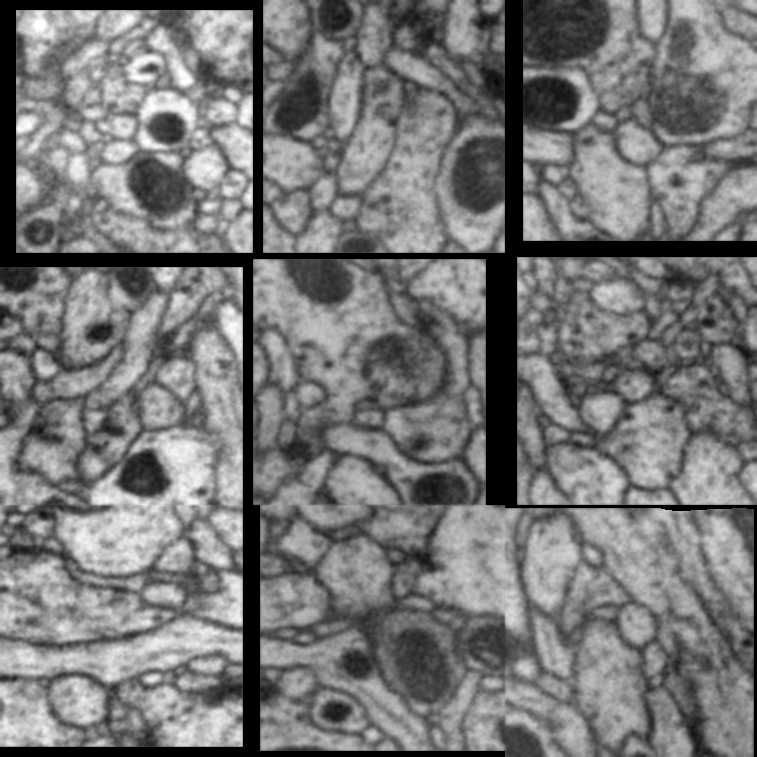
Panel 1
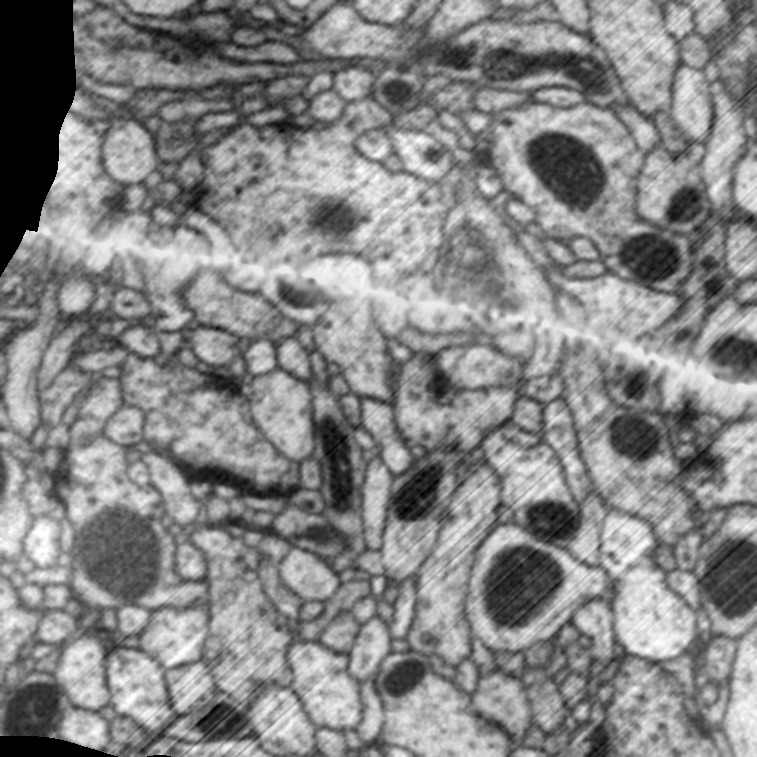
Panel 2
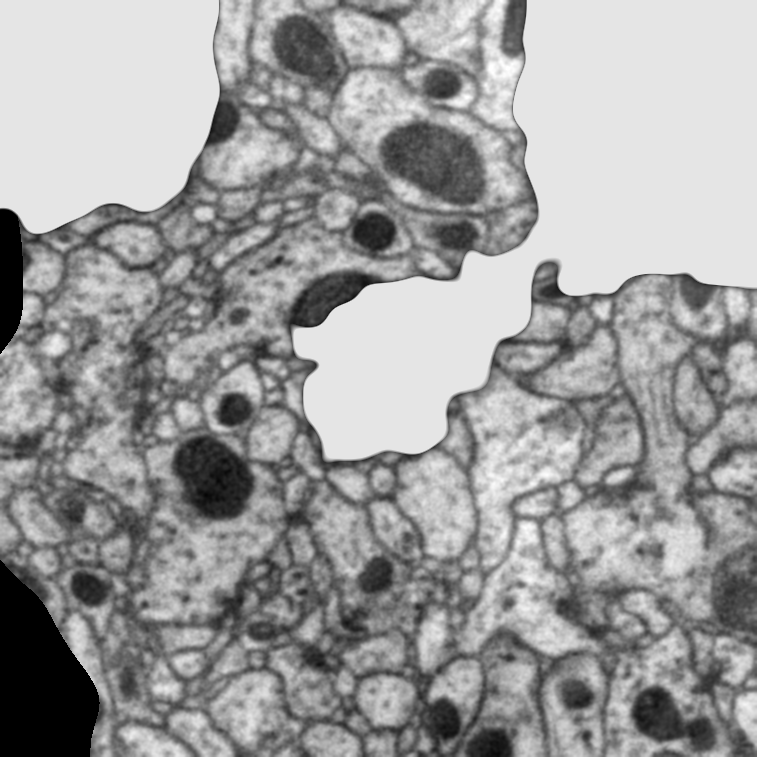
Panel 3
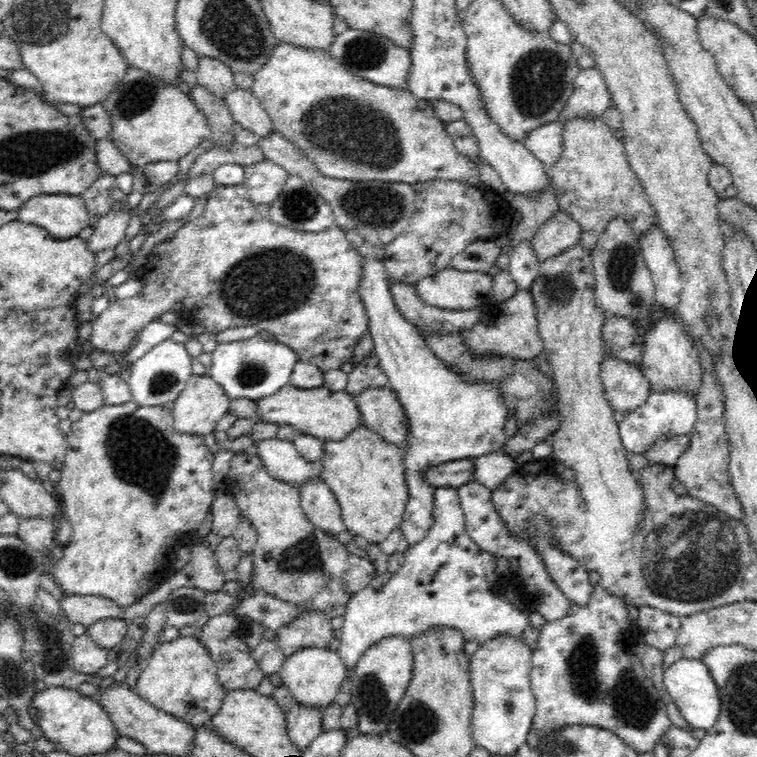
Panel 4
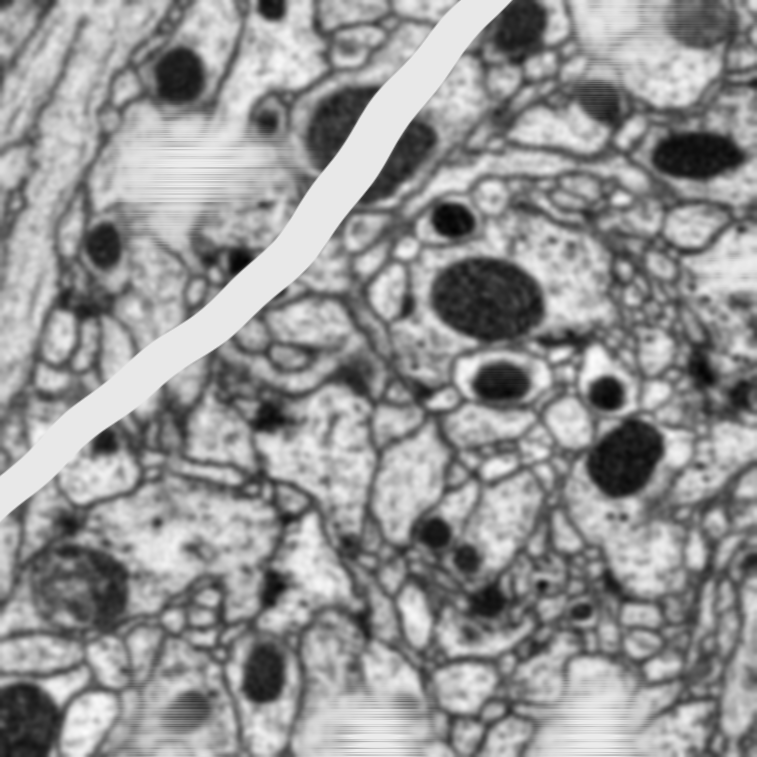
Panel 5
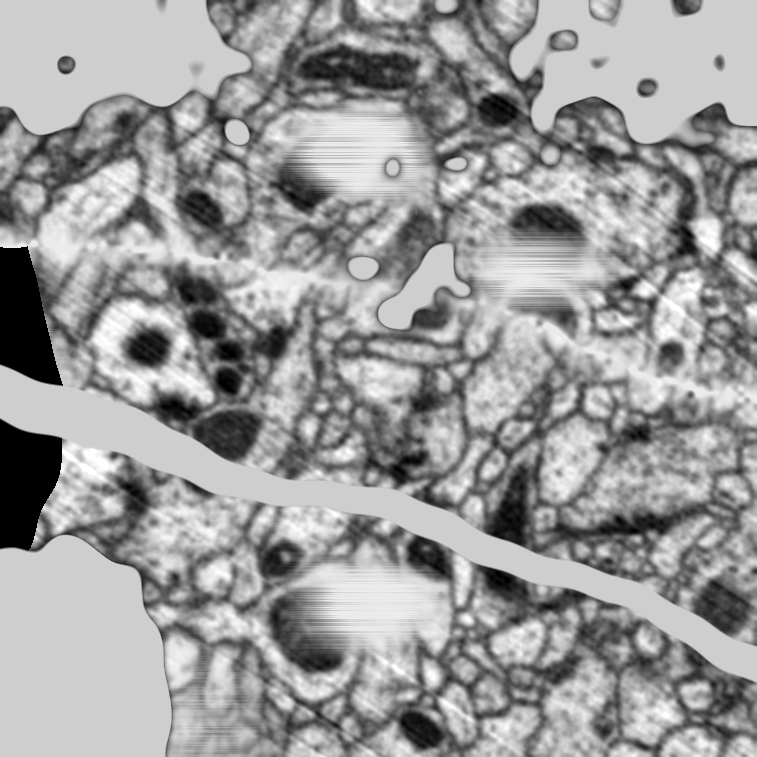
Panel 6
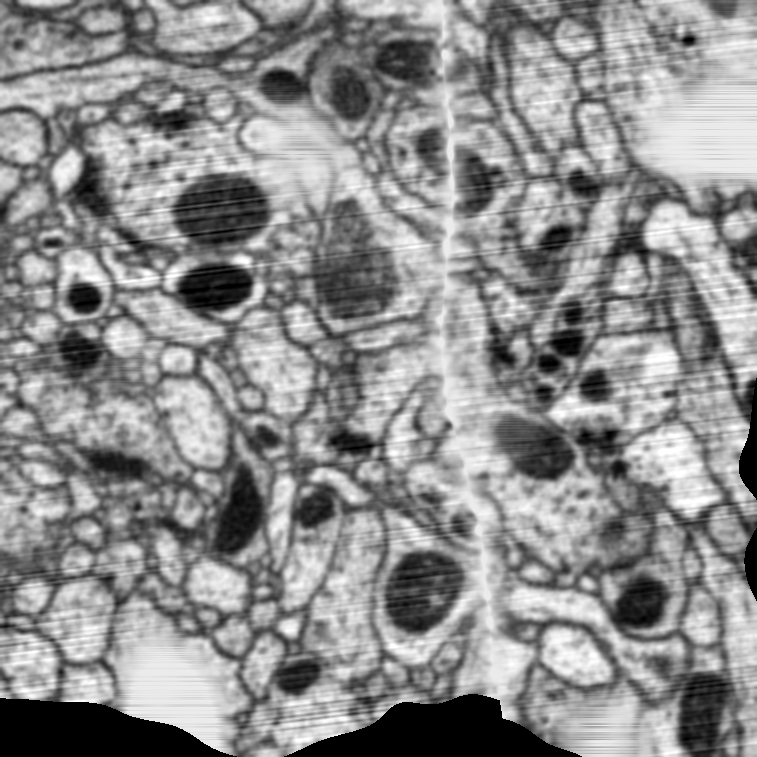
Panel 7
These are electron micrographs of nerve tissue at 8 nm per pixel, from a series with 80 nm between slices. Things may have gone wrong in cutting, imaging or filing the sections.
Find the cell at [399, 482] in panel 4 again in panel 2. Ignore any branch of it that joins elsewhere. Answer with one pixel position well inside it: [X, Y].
[345, 335]

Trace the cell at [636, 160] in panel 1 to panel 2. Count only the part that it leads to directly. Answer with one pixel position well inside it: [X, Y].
[391, 313]

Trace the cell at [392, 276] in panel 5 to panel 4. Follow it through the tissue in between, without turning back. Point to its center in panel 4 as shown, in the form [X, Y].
[449, 420]

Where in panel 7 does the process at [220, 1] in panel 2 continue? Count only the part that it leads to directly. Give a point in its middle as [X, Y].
[221, 24]

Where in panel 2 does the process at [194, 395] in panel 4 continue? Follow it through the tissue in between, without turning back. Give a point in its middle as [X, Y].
[214, 347]

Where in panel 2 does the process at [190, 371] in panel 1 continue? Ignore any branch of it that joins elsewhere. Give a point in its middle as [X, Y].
[743, 247]

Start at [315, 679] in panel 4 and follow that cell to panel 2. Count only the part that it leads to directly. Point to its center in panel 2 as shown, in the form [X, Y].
[306, 576]

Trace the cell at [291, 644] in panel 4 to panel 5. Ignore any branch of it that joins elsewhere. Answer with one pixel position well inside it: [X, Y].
[460, 638]

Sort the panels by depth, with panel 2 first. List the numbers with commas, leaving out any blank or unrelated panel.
2, 6, 7, 1, 5, 3, 4

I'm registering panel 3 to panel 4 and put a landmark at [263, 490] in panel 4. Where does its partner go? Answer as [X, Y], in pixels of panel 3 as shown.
[338, 519]

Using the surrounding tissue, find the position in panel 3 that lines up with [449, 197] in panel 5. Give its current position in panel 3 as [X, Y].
[375, 208]

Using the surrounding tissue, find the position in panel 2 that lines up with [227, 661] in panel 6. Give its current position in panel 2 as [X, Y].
[598, 625]

